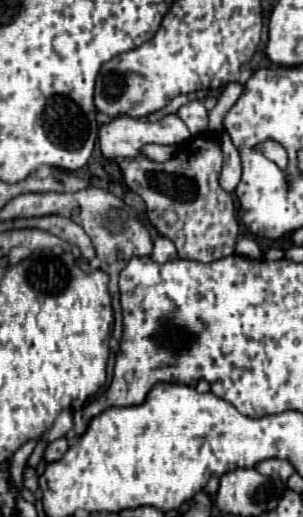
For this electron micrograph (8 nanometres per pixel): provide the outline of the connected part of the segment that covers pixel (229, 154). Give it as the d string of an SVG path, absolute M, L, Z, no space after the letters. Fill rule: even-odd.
M225 132L221 134L221 148L223 148L223 170L219 184L223 186L223 190L235 192L237 184L241 182L241 160L239 160L239 152L235 150L231 138Z

